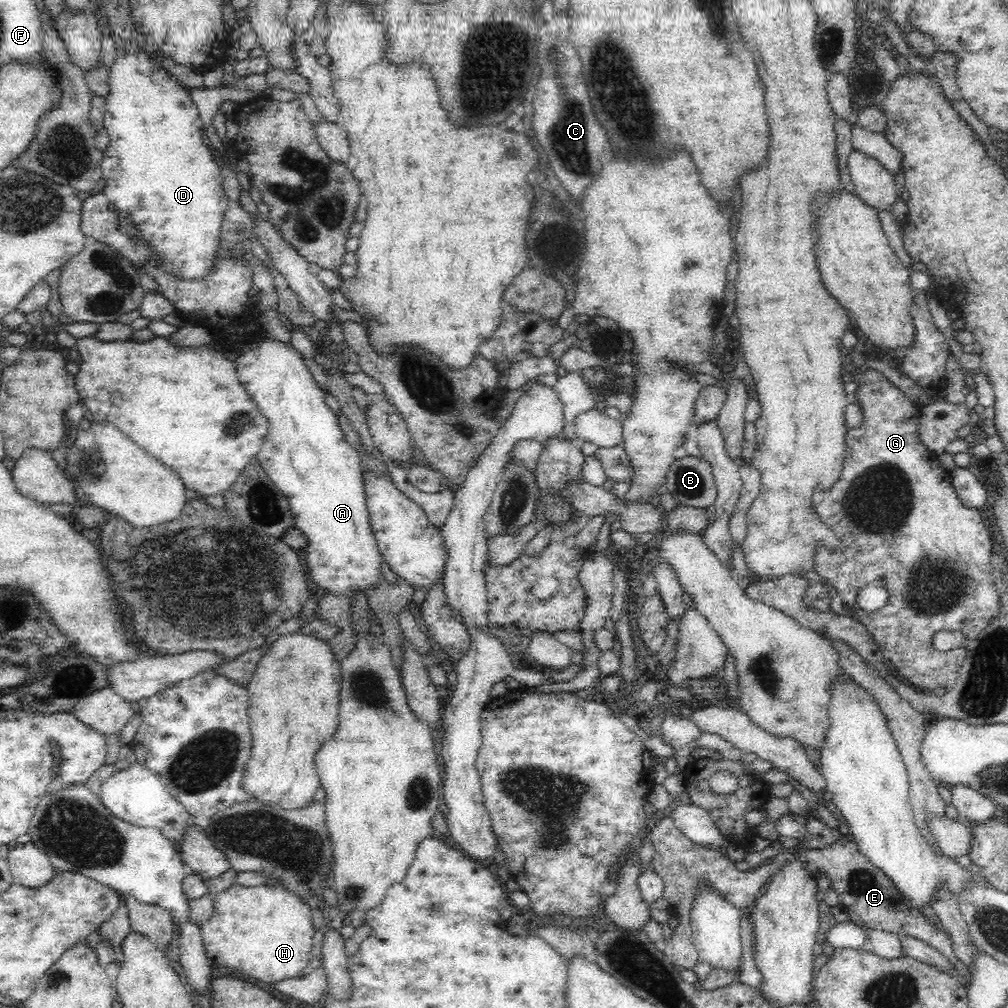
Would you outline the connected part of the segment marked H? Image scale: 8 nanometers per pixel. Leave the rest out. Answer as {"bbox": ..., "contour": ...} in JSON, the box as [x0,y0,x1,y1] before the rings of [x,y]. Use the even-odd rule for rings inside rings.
{"bbox":[201,885,316,985],"contour":[[[232,885],[214,897],[213,907],[210,920],[201,926],[204,952],[211,964],[226,967],[236,976],[250,976],[266,984],[275,985],[296,977],[311,962],[312,938],[316,931],[310,916],[311,908],[286,889],[280,889],[278,886],[241,888],[239,885]]]}

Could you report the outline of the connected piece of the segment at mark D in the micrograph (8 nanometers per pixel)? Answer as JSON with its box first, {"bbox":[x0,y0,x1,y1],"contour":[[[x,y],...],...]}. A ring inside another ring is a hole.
{"bbox":[80,44,230,281],"contour":[[[130,44],[128,48],[120,50],[116,60],[114,60],[114,66],[110,68],[110,94],[106,96],[105,99],[105,115],[104,115],[104,126],[108,130],[108,135],[110,135],[110,144],[107,150],[103,153],[103,160],[101,163],[101,177],[104,180],[104,189],[96,194],[90,195],[83,201],[81,212],[80,212],[80,228],[86,236],[92,236],[94,240],[100,241],[101,243],[107,244],[109,247],[117,250],[139,271],[145,272],[146,266],[150,264],[153,260],[158,261],[159,269],[165,270],[172,277],[176,278],[186,278],[188,281],[200,280],[204,277],[208,277],[210,270],[214,268],[214,261],[216,260],[216,255],[221,247],[223,247],[224,241],[221,238],[221,224],[224,213],[229,210],[230,199],[224,191],[224,186],[222,184],[222,178],[220,178],[220,170],[214,162],[213,155],[209,150],[208,143],[203,142],[203,132],[204,127],[202,121],[199,117],[199,112],[197,106],[190,99],[190,95],[186,94],[187,89],[182,88],[178,84],[176,78],[168,76],[166,70],[162,70],[158,66],[156,60],[150,60],[148,52],[140,50],[140,44]],[[120,218],[130,218],[134,222],[138,234],[136,236],[128,236],[123,234],[118,229],[118,220]]]}

